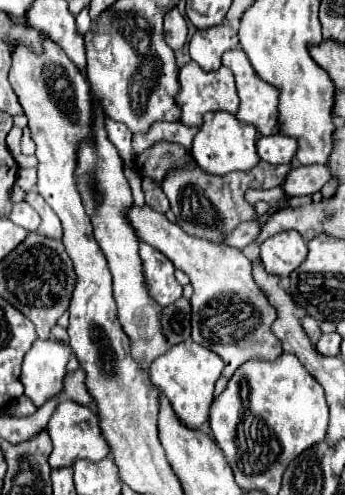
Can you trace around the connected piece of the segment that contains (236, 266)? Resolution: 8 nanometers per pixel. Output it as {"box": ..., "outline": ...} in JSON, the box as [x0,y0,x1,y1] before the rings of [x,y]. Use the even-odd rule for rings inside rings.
{"box":[125,205,281,377],"outline":[[[131,205],[125,211],[127,221],[135,229],[139,241],[159,249],[173,261],[177,269],[189,275],[193,285],[191,297],[191,327],[193,341],[217,353],[223,363],[223,377],[231,377],[245,361],[261,359],[273,361],[281,355],[279,339],[271,333],[277,317],[275,307],[267,301],[265,293],[255,285],[251,261],[235,247],[211,245],[199,237],[187,235],[177,223],[171,223],[163,213],[153,211],[149,205]]]}

